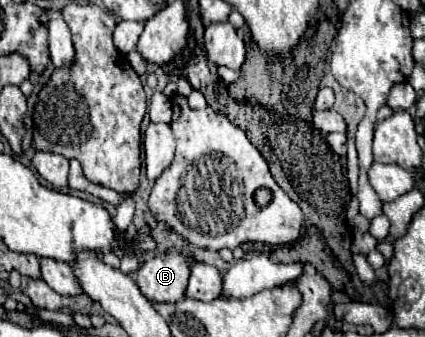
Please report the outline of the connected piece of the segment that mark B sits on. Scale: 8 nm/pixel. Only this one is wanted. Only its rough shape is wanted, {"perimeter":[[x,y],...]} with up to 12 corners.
{"perimeter":[[179,251],[157,253],[135,277],[153,303],[185,297],[191,265]]}

